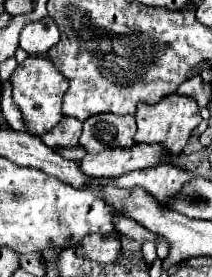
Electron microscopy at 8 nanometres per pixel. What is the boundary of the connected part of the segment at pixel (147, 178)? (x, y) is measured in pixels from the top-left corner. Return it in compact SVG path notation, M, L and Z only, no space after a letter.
M158 165L152 169L132 171L118 179L106 179L106 181L96 181L96 183L116 183L118 187L126 187L126 189L142 187L164 205L166 199L176 195L186 181L190 181L190 175L184 173L182 169L174 165Z

